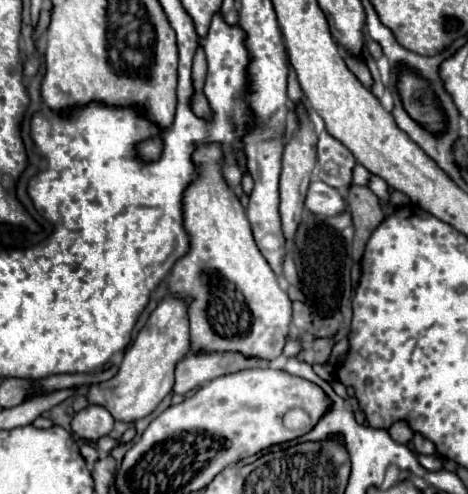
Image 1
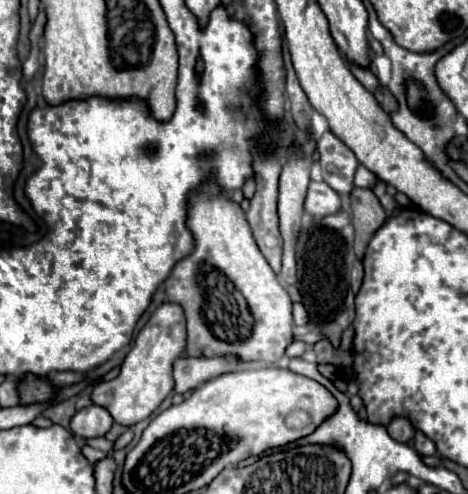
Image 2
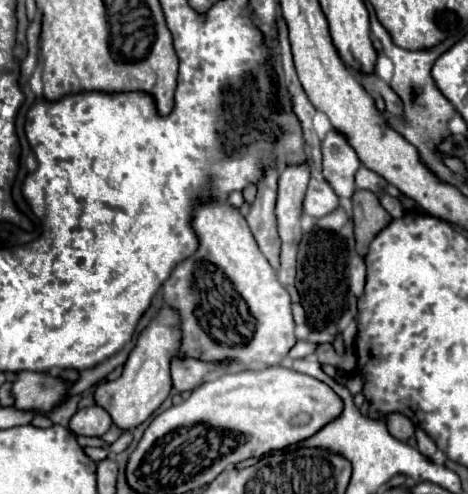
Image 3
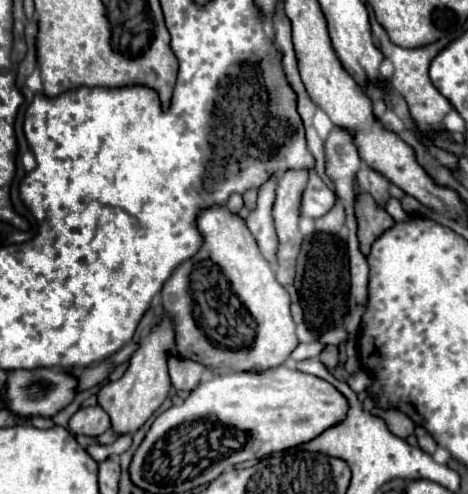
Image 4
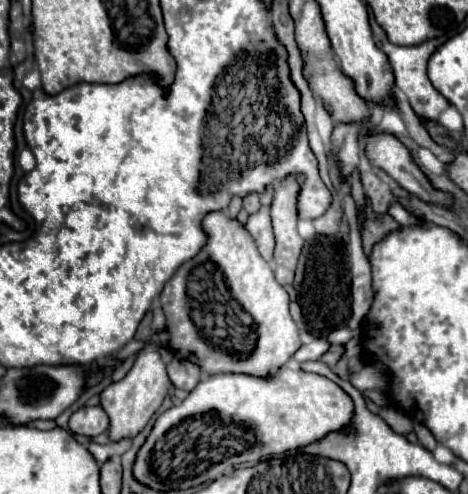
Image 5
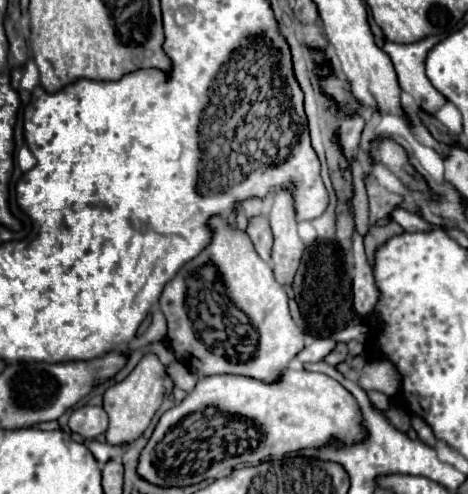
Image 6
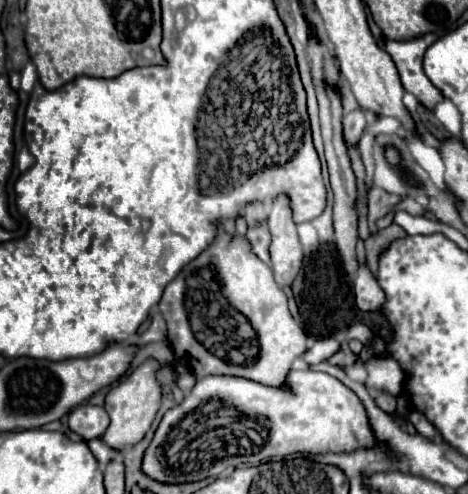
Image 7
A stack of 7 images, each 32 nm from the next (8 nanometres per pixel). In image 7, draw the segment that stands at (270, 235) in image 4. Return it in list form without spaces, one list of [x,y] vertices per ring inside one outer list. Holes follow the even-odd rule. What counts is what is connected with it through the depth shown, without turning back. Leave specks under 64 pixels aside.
[[[258,226],[258,228],[248,228],[246,234],[252,252],[266,264],[270,264],[270,254],[268,254],[268,246],[270,246],[270,232],[266,226]]]

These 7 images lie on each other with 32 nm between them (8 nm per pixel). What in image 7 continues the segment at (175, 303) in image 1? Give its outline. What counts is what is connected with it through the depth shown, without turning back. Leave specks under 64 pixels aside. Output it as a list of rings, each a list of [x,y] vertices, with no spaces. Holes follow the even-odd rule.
[[[148,360],[144,364],[140,364],[124,382],[120,382],[118,386],[114,386],[108,394],[106,394],[106,412],[110,414],[110,426],[108,430],[104,432],[102,440],[118,450],[118,452],[126,452],[128,448],[136,446],[144,436],[146,432],[150,430],[154,418],[156,418],[156,412],[160,408],[160,398],[162,398],[162,386],[158,384],[154,372],[158,370],[160,362],[156,360]]]

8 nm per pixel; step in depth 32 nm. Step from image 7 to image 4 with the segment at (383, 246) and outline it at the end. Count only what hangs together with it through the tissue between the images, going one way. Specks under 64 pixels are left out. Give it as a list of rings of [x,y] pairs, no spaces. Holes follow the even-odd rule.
[[[366,192],[356,198],[356,218],[362,254],[368,254],[372,242],[396,224],[396,220],[386,210],[380,210],[372,196]]]

